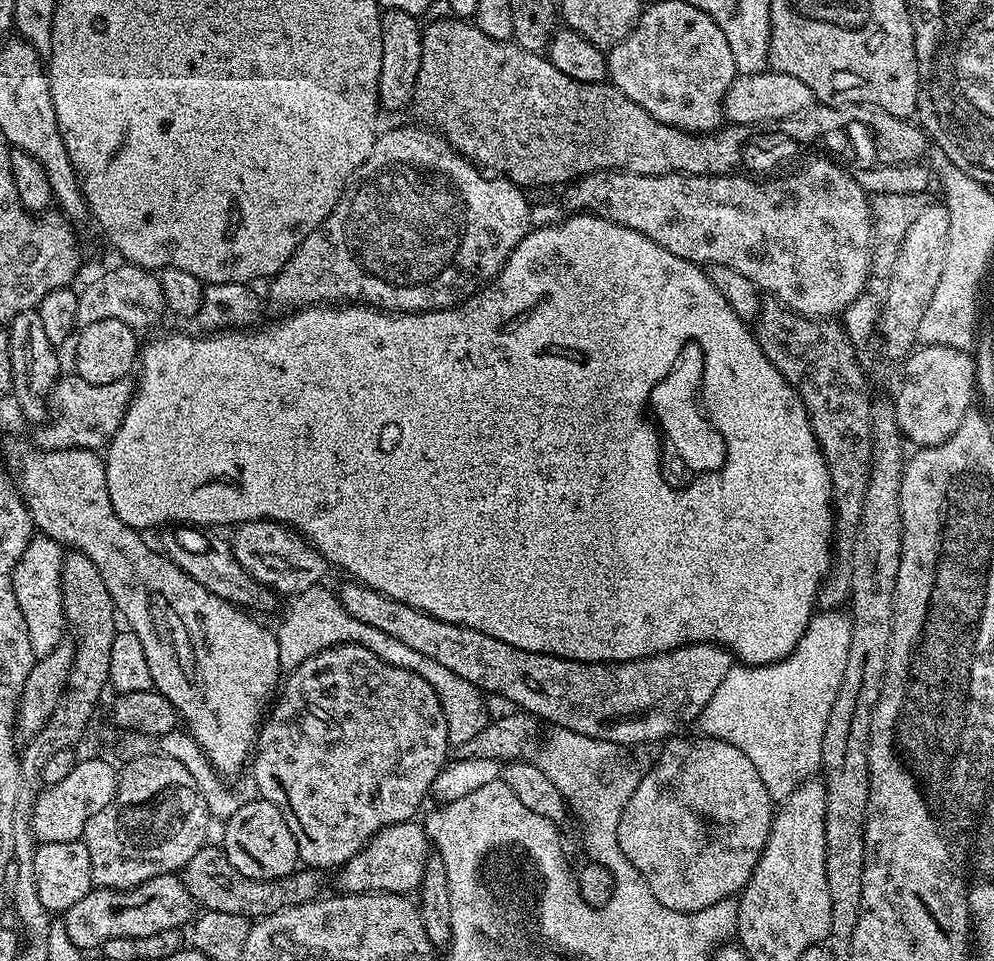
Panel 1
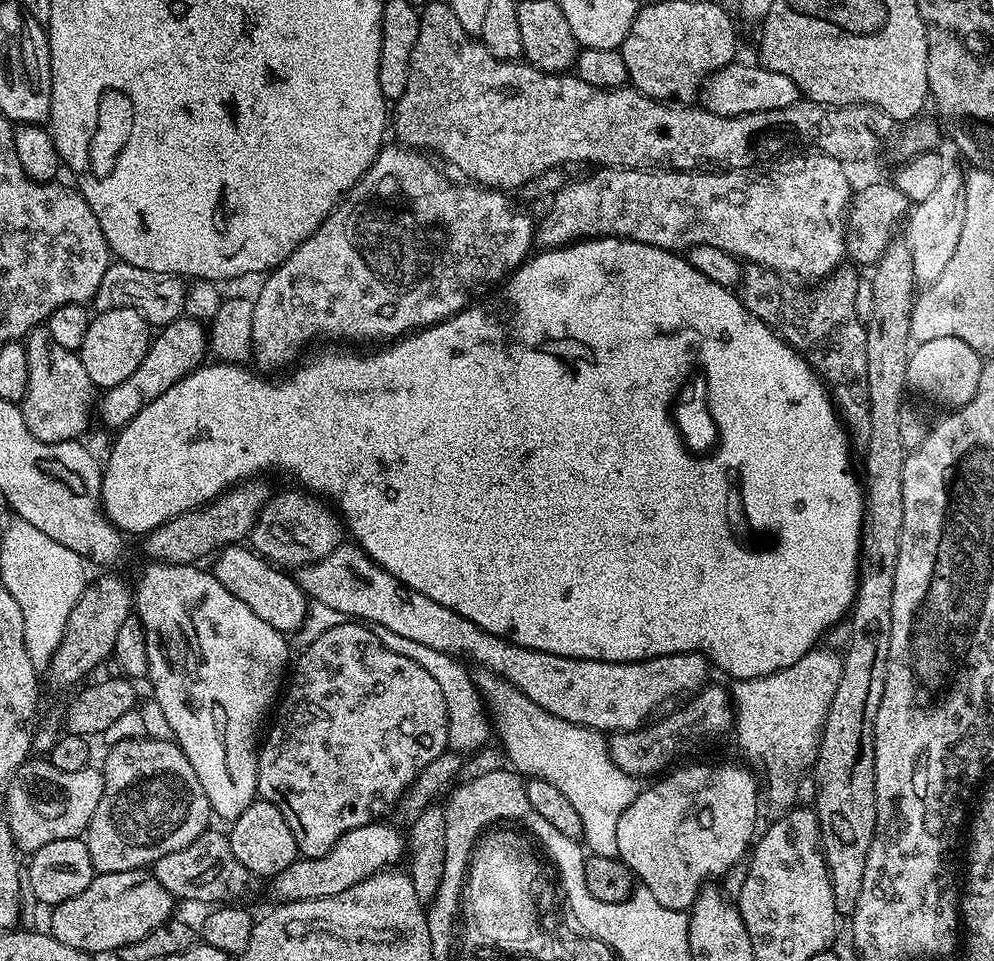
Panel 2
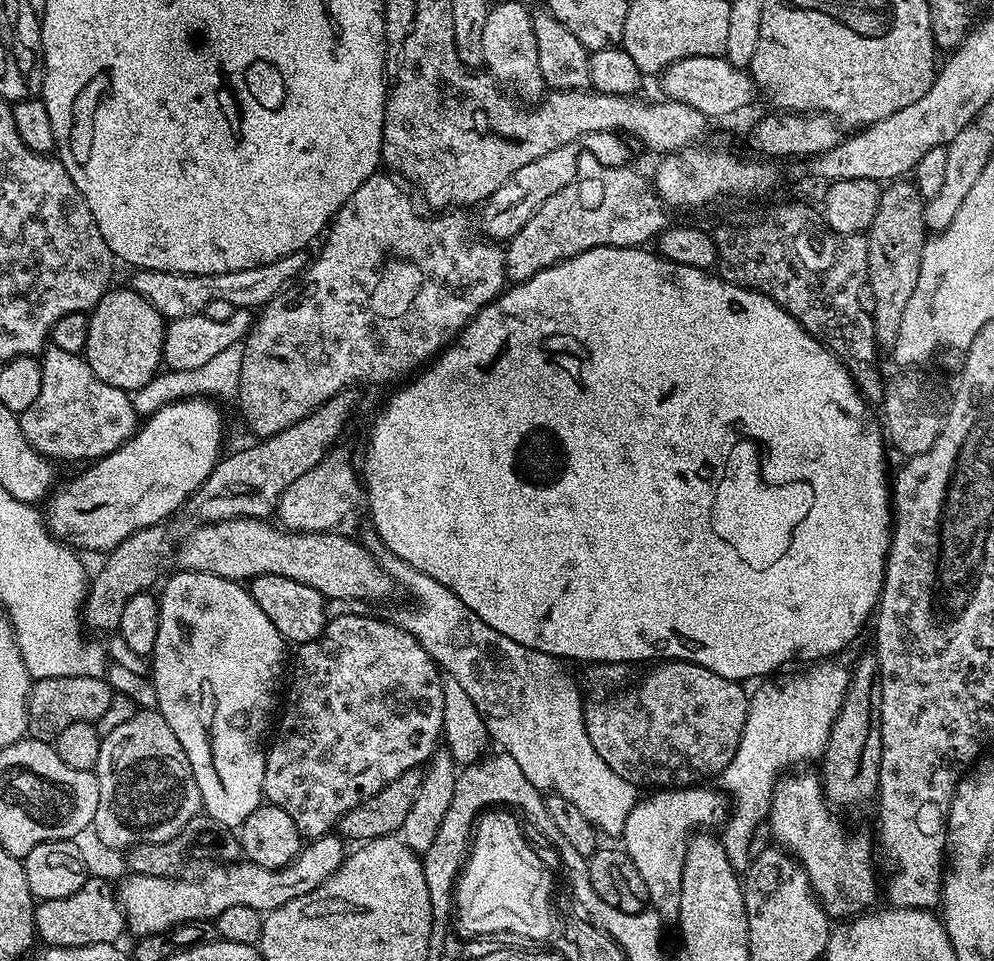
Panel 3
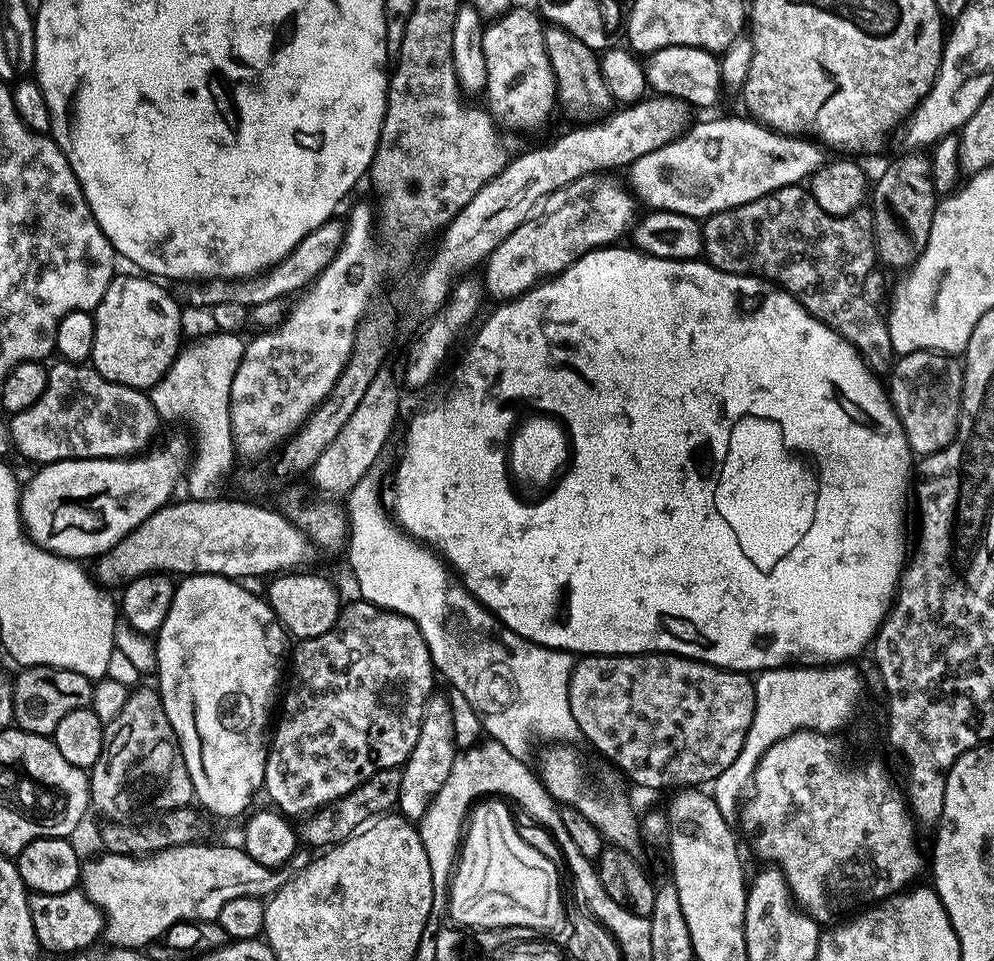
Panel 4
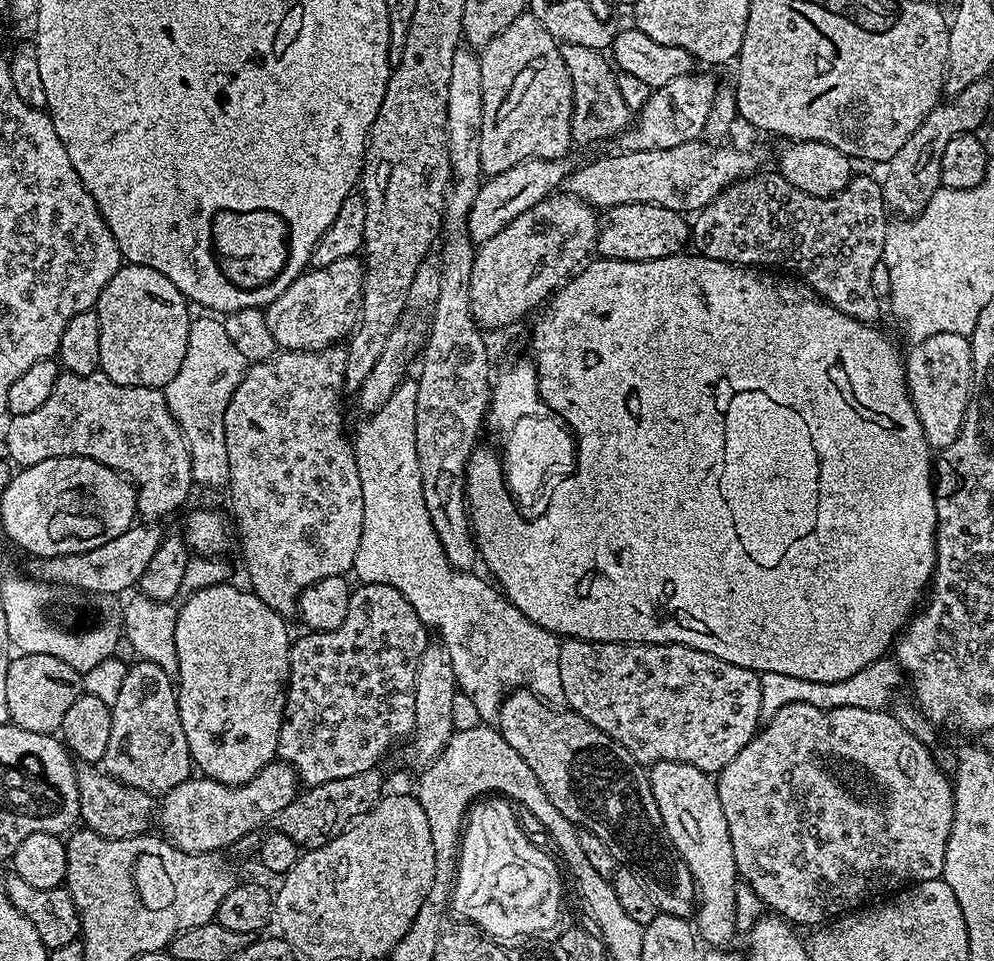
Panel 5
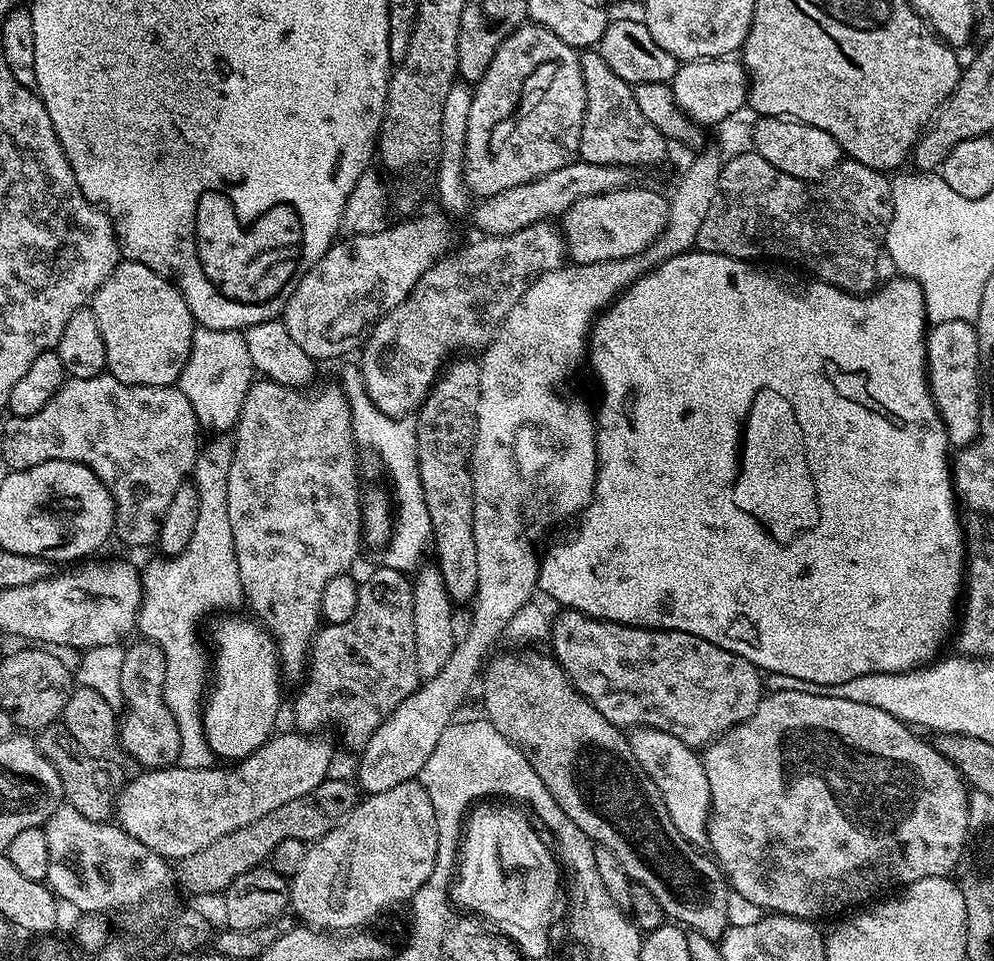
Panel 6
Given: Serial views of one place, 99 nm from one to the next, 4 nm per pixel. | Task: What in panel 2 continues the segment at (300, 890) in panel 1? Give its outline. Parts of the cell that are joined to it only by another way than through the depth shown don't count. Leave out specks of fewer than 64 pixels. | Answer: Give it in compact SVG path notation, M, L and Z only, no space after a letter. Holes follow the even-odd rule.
M215 830L204 832L194 838L190 846L174 850L174 854L158 858L151 865L150 871L177 901L197 900L207 906L228 906L243 901L240 899L251 894L254 883L252 873L246 870L246 866L242 866L242 862L238 862L238 858L234 858L234 850L230 850L227 835Z

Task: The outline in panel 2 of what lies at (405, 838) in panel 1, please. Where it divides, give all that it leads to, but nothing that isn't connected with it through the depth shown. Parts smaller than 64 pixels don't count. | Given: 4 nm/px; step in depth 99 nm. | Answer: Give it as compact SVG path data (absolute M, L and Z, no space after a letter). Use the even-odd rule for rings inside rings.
M373 822L350 830L338 838L338 842L322 858L298 858L286 870L271 877L273 901L289 904L299 900L317 900L330 898L334 894L342 894L342 890L350 890L350 886L358 886L366 878L376 872L383 872L405 859L406 840L399 827L391 828L388 822Z

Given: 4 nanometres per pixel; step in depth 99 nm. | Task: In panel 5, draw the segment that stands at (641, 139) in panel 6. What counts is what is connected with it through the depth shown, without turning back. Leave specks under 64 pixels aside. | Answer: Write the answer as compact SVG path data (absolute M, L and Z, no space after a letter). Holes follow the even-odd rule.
M569 44L561 47L562 62L566 62L566 70L570 74L570 82L572 83L572 143L580 146L580 144L596 144L599 140L608 140L619 137L628 131L634 120L633 109L626 106L626 102L622 99L622 93L618 90L618 82L616 81L617 69L614 67L613 61L599 48L591 48L590 46L570 46Z

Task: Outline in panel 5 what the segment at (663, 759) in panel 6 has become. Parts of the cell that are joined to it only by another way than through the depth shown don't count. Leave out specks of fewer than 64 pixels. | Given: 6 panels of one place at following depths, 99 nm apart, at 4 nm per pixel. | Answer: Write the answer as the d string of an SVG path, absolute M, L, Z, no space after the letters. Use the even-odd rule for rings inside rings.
M665 760L651 765L647 774L666 834L686 866L690 866L690 874L696 883L698 907L694 913L695 931L703 943L705 940L705 945L731 945L732 935L736 932L738 873L716 781L709 773L698 770L698 766Z

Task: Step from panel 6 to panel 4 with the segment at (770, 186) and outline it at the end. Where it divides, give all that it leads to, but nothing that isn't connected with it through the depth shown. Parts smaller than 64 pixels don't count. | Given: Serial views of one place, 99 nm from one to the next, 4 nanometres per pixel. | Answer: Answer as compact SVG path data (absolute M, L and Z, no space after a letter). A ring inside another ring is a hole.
M804 186L776 189L764 197L755 198L737 208L724 209L703 221L704 251L708 263L718 270L726 270L743 276L759 276L789 292L806 311L838 334L849 340L860 352L860 357L877 374L884 374L894 363L888 321L881 309L866 302L862 294L862 282L870 270L877 267L876 233L872 231L872 213L855 210L848 216L831 216L814 202L811 192Z

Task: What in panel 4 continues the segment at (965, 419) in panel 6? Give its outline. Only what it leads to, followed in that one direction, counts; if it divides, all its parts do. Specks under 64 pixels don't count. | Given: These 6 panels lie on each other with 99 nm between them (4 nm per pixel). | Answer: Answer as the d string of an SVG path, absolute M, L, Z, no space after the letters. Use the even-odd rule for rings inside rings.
M911 352L905 356L899 357L893 363L890 369L890 377L892 376L892 381L889 379L887 381L886 387L888 389L888 394L891 399L894 410L898 414L898 418L902 422L902 426L906 430L906 440L910 446L910 450L917 457L923 458L926 456L933 456L935 452L941 452L946 446L950 446L950 442L956 437L956 427L960 421L960 399L962 398L962 386L964 385L964 365L955 355L945 354L943 352Z

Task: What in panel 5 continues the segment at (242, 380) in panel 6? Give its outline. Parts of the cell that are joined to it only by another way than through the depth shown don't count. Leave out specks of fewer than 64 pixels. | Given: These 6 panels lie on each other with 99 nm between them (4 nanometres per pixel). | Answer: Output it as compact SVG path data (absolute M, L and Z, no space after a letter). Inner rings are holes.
M200 314L188 326L186 358L174 378L162 389L172 416L178 422L190 450L192 479L197 485L209 484L223 489L230 474L230 458L224 433L226 406L246 371L241 352L226 335L223 319L212 314Z

